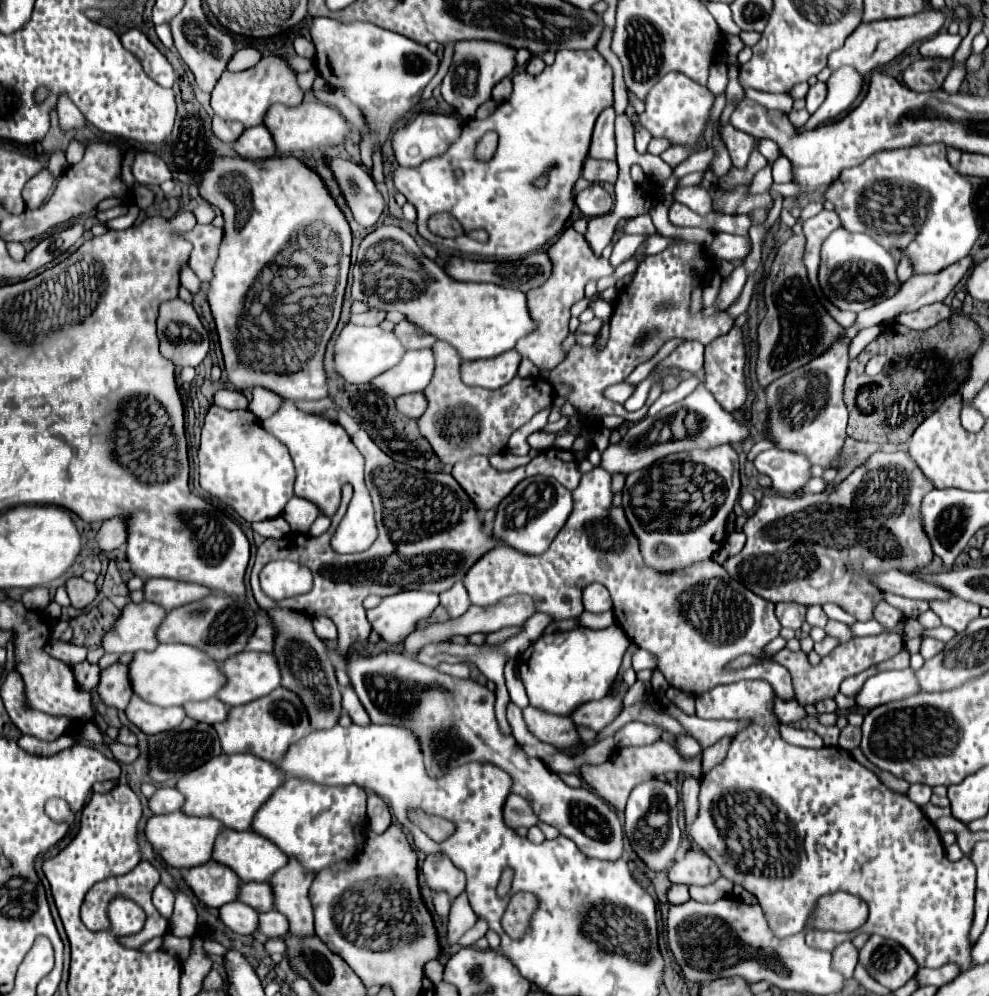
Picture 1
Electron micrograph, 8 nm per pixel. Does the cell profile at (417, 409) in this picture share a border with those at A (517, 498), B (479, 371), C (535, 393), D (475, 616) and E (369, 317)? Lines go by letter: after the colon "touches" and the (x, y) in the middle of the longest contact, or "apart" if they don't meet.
A: apart
B: apart
C: touches (426, 406)
D: apart
E: apart

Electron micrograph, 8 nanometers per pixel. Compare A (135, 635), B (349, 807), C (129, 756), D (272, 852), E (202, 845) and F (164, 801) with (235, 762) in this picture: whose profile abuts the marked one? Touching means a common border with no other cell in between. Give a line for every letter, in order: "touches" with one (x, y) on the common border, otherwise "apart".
A: apart
B: touches (265, 802)
C: apart
D: touches (236, 829)
E: touches (202, 816)
F: touches (182, 795)

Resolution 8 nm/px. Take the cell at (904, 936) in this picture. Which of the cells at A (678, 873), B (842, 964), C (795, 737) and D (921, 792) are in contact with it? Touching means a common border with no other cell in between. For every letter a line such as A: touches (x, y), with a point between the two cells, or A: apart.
A: touches (710, 858)
B: touches (840, 943)
C: touches (795, 744)
D: touches (912, 800)

